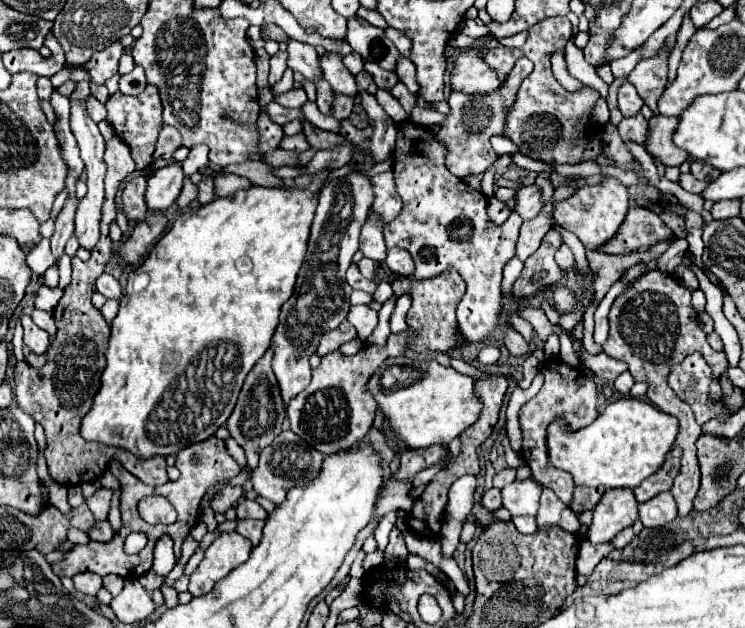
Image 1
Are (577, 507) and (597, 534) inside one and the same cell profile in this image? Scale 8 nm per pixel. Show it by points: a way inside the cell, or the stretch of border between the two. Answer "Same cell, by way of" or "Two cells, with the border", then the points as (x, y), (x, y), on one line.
Two cells, with the border (593, 511), (596, 508), (598, 501), (600, 501), (602, 495), (605, 493), (605, 488)

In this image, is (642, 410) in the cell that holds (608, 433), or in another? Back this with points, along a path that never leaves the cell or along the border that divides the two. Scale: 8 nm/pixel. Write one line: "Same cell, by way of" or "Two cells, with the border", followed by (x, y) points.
Same cell, by way of (632, 415)

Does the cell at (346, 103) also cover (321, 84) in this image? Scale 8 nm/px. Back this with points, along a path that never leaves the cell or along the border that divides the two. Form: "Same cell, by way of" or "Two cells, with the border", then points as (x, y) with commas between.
Two cells, with the border (332, 115), (335, 94)

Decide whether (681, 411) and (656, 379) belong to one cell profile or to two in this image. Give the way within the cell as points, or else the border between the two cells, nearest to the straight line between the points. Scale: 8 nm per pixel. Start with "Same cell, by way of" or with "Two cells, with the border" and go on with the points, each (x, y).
Same cell, by way of (661, 398)

